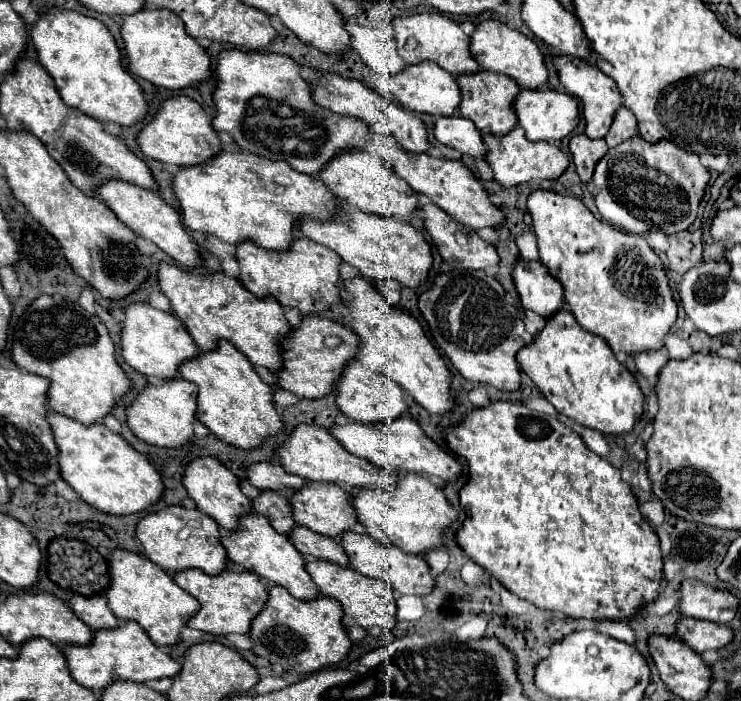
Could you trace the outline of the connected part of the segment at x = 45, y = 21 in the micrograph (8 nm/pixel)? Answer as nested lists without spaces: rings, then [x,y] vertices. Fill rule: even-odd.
[[[51,8],[31,28],[31,40],[37,48],[39,62],[53,76],[63,102],[95,120],[115,122],[119,126],[133,126],[145,120],[149,106],[141,86],[123,70],[121,52],[111,32],[99,20],[73,10]]]

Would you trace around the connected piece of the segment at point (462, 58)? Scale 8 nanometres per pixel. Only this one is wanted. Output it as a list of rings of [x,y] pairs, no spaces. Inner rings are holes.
[[[425,12],[425,14],[415,14],[409,18],[397,18],[393,26],[395,26],[395,40],[397,40],[399,56],[407,64],[419,64],[423,60],[429,60],[453,76],[475,74],[481,70],[481,66],[473,60],[473,54],[469,50],[469,36],[459,28],[457,22],[453,22],[445,14]]]

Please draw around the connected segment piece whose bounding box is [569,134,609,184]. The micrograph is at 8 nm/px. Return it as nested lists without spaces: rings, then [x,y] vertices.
[[[579,134],[579,136],[573,136],[571,138],[569,148],[571,148],[573,162],[577,166],[579,178],[585,184],[591,182],[593,172],[595,172],[595,164],[609,152],[605,140],[591,140],[585,134]]]

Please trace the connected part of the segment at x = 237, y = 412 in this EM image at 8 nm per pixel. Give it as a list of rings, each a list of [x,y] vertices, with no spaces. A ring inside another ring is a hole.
[[[221,340],[215,350],[187,360],[179,376],[197,384],[197,420],[203,422],[219,440],[243,448],[261,448],[269,436],[283,430],[281,414],[273,404],[273,390],[255,372],[253,364],[233,344]]]

